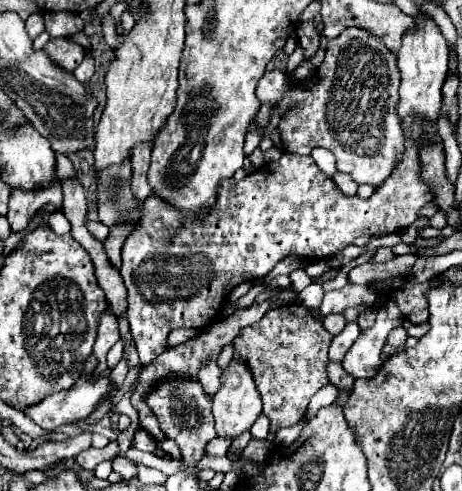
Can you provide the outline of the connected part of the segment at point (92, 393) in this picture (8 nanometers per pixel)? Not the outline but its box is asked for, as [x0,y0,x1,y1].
[24,354,112,431]

